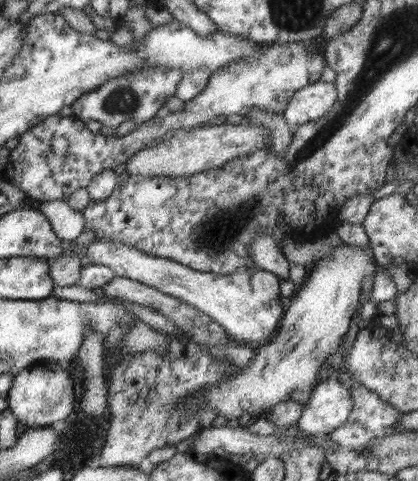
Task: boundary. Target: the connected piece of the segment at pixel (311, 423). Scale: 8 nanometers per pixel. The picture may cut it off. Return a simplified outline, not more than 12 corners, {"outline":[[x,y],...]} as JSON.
{"outline":[[335,376],[317,382],[296,426],[328,435],[353,409]]}

